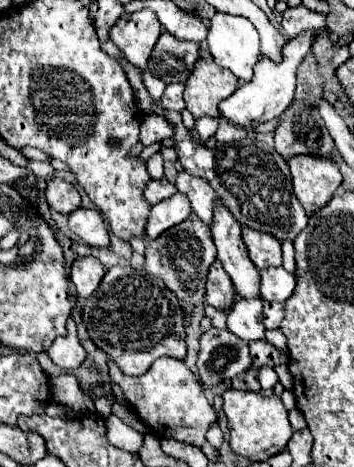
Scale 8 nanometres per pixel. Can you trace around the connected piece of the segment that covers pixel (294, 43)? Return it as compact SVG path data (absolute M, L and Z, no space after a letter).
M303 32L301 36L289 40L285 44L285 52L281 52L281 60L279 62L271 62L261 58L257 62L257 68L253 68L253 80L249 80L249 84L239 86L233 96L229 96L227 100L221 102L221 116L229 118L233 124L239 124L247 130L253 130L255 124L279 118L281 112L291 104L293 100L293 92L295 92L295 76L297 76L297 68L303 62L303 58L311 52L313 44L315 44L315 36L313 32Z

